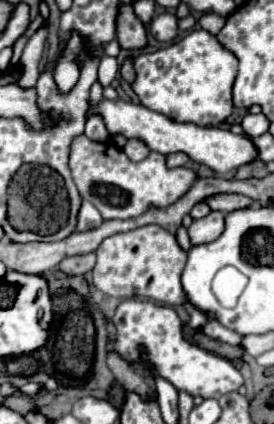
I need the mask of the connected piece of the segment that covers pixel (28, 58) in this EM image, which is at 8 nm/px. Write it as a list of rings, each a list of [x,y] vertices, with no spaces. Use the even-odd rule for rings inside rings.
[[[42,25],[28,41],[28,45],[24,47],[22,51],[22,57],[20,57],[20,65],[24,69],[24,75],[20,77],[20,85],[22,87],[34,87],[36,85],[36,79],[40,75],[40,69],[38,69],[38,63],[40,63],[40,57],[42,57],[42,49],[44,49],[44,41],[46,41],[46,35],[48,35],[48,29],[46,25]]]

